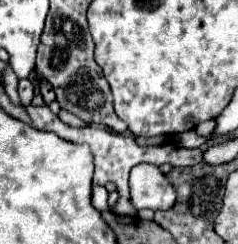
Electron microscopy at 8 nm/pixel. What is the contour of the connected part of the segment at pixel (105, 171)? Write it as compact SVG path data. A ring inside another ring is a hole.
M46 105L42 107L26 107L30 119L32 119L32 127L36 129L42 129L42 131L52 131L56 133L58 137L66 139L66 141L72 141L72 143L86 143L90 145L92 149L92 155L94 155L94 161L96 161L96 171L94 171L94 183L96 185L104 185L108 181L112 181L118 189L118 203L114 205L114 213L120 213L120 215L136 215L136 209L130 205L130 195L128 195L128 173L134 165L138 163L152 163L152 165L162 165L162 163L170 163L174 167L190 167L190 165L198 165L202 163L202 151L200 149L186 149L186 147L180 147L176 143L164 143L164 145L150 145L150 147L140 147L134 143L134 137L132 135L124 135L124 133L114 133L114 131L108 131L108 129L98 129L96 125L90 125L90 127L84 127L84 129L76 129L76 127L70 127L66 123L62 123Z

